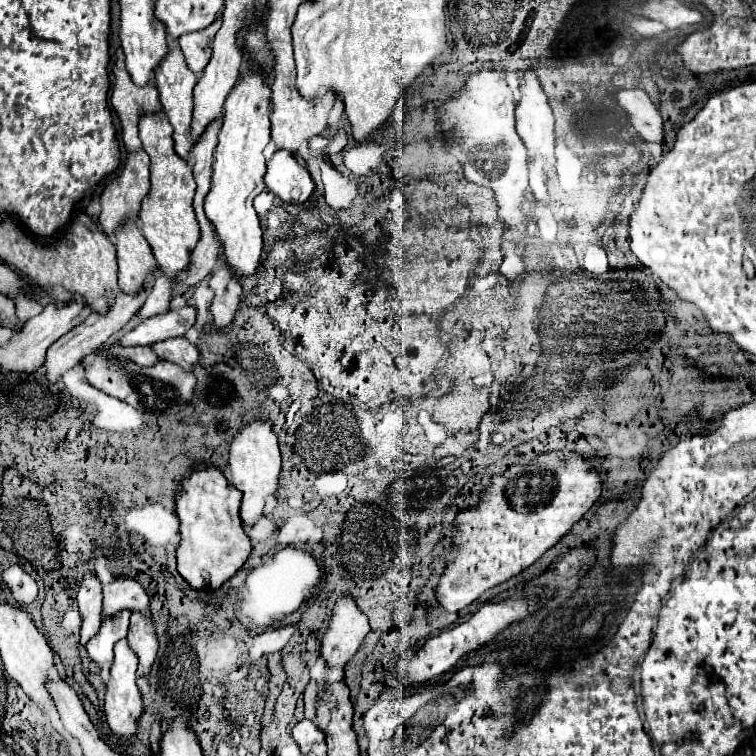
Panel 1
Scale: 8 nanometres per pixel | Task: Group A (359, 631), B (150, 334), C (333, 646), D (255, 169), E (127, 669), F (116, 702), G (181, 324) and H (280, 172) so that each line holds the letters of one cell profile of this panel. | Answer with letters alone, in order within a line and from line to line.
A C
B G
D
E F
H

